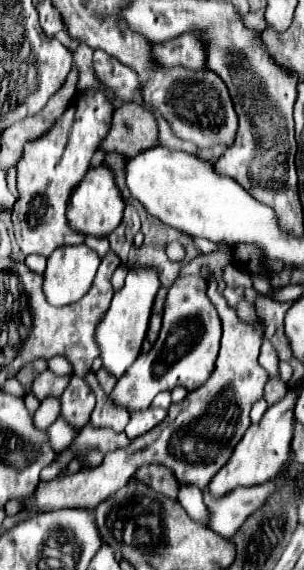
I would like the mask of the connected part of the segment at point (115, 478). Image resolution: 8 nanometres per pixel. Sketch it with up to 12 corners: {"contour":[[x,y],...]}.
{"contour":[[208,275],[224,329],[212,377],[98,467],[40,481],[24,511],[96,509],[138,467],[206,489],[270,379],[264,323]]}

